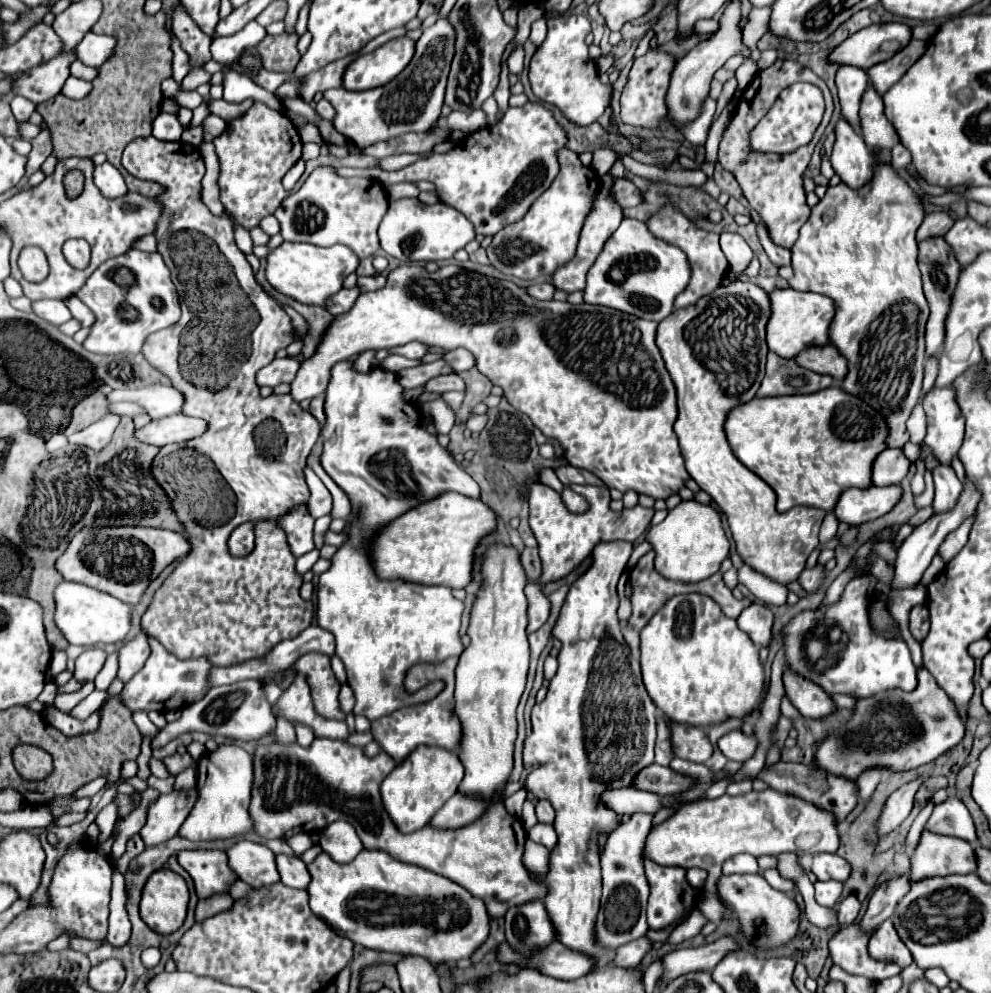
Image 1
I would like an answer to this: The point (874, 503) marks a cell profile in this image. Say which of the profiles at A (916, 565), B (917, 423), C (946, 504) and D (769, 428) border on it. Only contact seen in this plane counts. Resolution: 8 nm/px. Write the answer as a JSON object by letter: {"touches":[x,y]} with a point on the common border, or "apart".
{"A":"apart","B":"apart","C":"apart","D":{"touches":[848,488]}}

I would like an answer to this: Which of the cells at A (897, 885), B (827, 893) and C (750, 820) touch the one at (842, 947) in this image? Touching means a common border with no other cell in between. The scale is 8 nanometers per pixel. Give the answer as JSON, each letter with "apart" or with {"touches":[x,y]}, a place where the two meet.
{"A":{"touches":[862,930]},"B":"apart","C":"apart"}

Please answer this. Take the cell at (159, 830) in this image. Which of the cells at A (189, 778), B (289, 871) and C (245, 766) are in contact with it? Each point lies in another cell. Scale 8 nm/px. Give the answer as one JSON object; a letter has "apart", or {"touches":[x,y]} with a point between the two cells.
{"A":{"touches":[184,788]},"B":"apart","C":{"touches":[191,809]}}

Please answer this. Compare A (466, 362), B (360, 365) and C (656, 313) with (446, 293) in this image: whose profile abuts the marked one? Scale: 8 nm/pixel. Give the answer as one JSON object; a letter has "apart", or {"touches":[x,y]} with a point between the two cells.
{"A":{"touches":[469,352]},"B":{"touches":[366,350]},"C":{"touches":[621,312]}}

